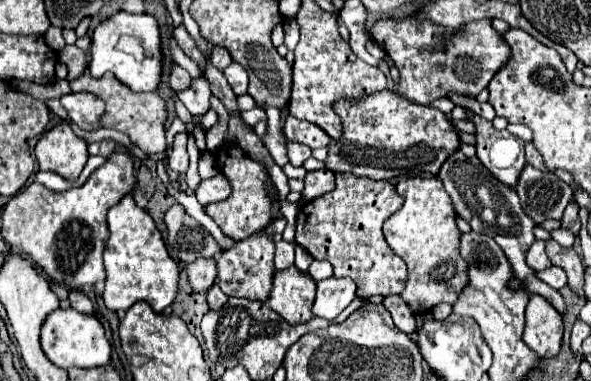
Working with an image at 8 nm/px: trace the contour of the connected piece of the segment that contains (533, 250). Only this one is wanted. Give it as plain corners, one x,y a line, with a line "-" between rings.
534,241
534,245
530,247
528,255
526,255
526,263
534,269
534,271
544,271
548,269
552,263
548,261
548,255
544,251
544,241

